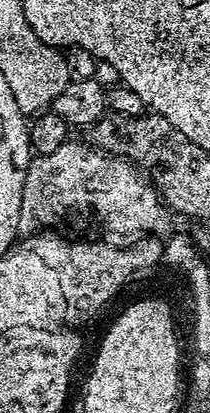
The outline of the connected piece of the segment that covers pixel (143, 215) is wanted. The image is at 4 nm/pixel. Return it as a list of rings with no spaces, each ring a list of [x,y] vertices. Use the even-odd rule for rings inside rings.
[[[75,141],[63,143],[58,149],[54,149],[54,153],[36,155],[35,158],[29,162],[28,172],[24,178],[24,184],[22,185],[22,209],[18,209],[18,225],[16,226],[17,232],[19,232],[21,236],[27,237],[37,234],[45,229],[55,228],[54,225],[59,221],[59,219],[66,218],[71,211],[77,211],[77,213],[80,215],[92,214],[93,217],[96,218],[106,230],[113,231],[113,233],[116,235],[132,235],[128,237],[167,236],[169,232],[173,230],[173,228],[171,228],[173,216],[170,214],[169,208],[165,207],[164,201],[160,197],[160,192],[152,186],[148,176],[145,175],[135,163],[129,163],[127,158],[121,157],[120,155],[110,155],[107,151],[102,151],[95,145],[89,145],[87,142],[85,143],[86,144],[75,143]]]

